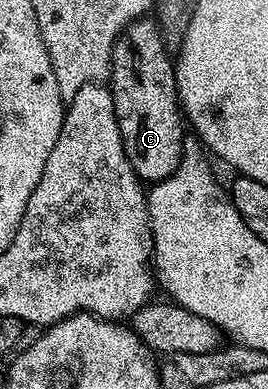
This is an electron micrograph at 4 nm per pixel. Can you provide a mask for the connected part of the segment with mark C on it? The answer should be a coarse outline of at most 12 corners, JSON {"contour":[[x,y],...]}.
{"contour":[[153,18],[114,43],[124,153],[150,185],[184,158],[184,115]]}

